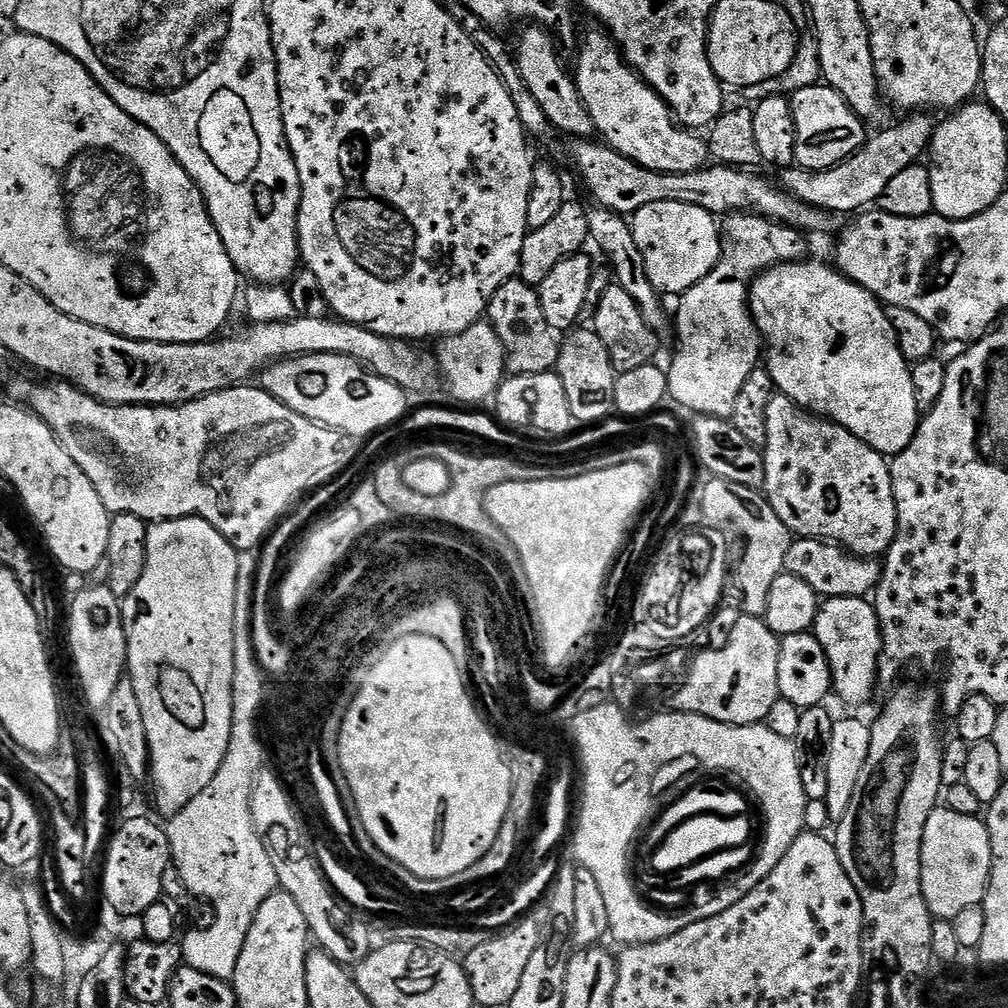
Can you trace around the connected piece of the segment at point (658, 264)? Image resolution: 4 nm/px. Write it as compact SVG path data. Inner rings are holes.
M650 202L632 213L630 223L634 242L642 250L642 262L646 262L646 274L661 294L690 290L720 261L721 225L717 217L698 206L686 206L686 202Z

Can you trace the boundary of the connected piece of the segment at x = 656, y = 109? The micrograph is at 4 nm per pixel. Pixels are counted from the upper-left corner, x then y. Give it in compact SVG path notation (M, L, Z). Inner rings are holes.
M599 31L585 34L584 41L580 44L580 53L576 56L576 68L574 67L576 89L594 122L599 139L608 147L618 150L618 154L655 172L686 174L705 167L710 160L710 149L705 137L685 128L673 116L668 103L624 61L621 51L607 31Z

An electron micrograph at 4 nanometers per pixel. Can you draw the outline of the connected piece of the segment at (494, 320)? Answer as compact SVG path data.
M519 278L502 282L502 286L494 290L494 298L490 298L486 320L497 332L504 347L504 367L508 376L542 374L555 369L560 357L562 332L550 326L542 310L540 293L533 285Z

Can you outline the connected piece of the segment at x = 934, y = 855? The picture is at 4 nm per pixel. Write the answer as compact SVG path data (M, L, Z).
M937 806L926 818L926 834L922 834L922 894L933 917L953 921L962 910L983 905L991 869L987 823L980 816L954 814Z

